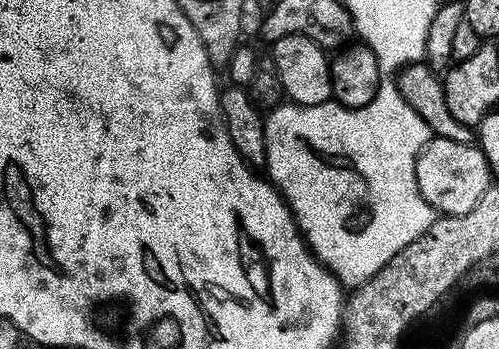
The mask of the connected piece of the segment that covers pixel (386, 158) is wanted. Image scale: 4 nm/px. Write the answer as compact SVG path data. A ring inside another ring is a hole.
M383 81L376 97L363 107L345 107L333 101L314 107L283 102L265 116L264 126L265 174L290 206L298 231L315 259L338 278L343 288L353 289L368 281L408 241L416 241L434 223L435 209L424 199L416 181L416 161L426 147L428 132L420 113L404 101L393 82Z

